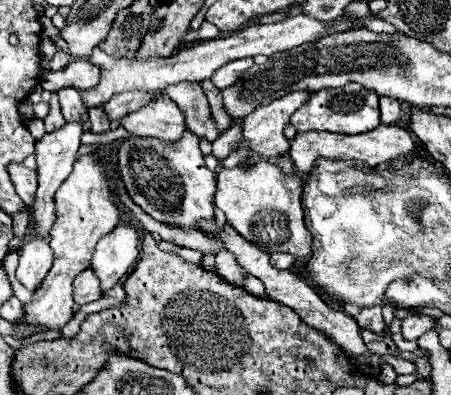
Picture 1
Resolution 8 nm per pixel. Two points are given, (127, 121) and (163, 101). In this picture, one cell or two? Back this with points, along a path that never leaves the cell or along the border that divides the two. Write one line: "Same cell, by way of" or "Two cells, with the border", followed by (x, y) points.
Same cell, by way of (149, 119)

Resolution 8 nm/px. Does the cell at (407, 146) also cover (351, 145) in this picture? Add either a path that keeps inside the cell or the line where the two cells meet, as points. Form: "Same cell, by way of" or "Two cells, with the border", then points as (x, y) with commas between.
Same cell, by way of (379, 147)

